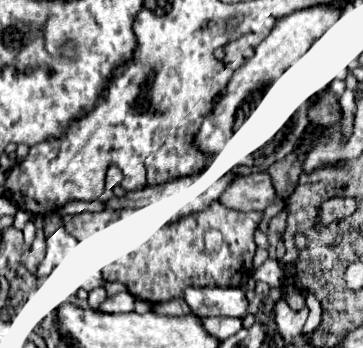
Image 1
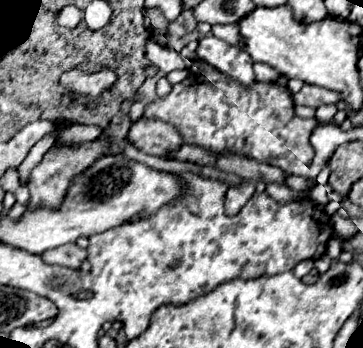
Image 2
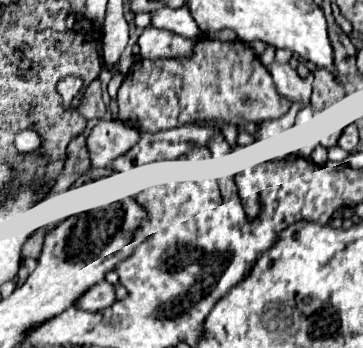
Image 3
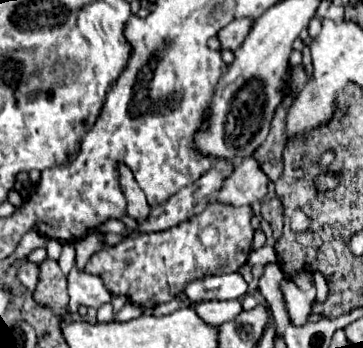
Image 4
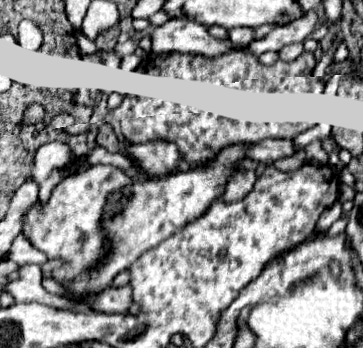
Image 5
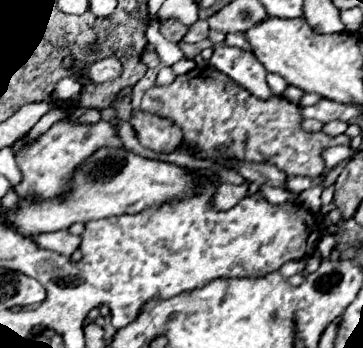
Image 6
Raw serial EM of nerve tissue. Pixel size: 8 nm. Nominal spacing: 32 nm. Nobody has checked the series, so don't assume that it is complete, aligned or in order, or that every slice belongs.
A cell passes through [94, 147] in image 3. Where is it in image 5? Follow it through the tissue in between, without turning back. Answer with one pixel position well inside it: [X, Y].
[158, 158]

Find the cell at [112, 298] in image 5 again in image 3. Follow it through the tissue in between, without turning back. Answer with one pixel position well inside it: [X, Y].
[102, 296]

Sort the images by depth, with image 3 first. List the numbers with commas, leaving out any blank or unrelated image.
3, 4, 1, 2, 6, 5

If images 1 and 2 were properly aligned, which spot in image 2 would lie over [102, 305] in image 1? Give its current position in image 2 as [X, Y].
[324, 101]

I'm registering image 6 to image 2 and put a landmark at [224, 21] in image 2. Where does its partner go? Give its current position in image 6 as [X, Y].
[238, 32]

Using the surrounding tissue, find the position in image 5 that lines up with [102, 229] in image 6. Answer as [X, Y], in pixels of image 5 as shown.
[142, 268]

